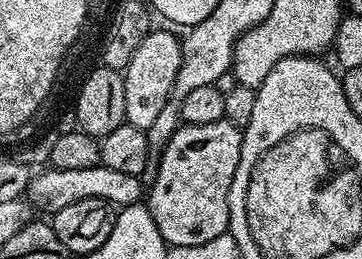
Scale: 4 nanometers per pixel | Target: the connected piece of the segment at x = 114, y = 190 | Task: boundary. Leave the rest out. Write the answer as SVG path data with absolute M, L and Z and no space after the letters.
M103 164L94 168L77 168L72 170L41 169L33 173L32 183L28 186L27 201L31 202L37 211L45 210L48 216L57 214L69 204L78 200L97 198L111 202L113 207L123 208L133 206L135 202L145 197L146 187L140 182L139 174L118 172L115 168L106 168Z

